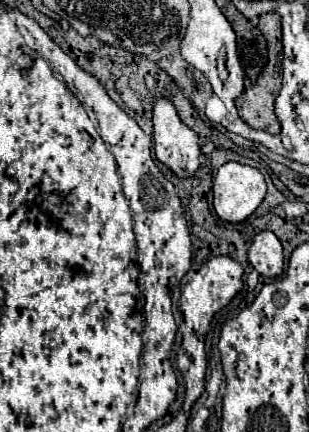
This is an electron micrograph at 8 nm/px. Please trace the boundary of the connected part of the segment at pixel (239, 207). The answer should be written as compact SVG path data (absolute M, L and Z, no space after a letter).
M227 162L213 180L213 206L221 220L237 224L259 208L265 192L265 178L257 168Z

